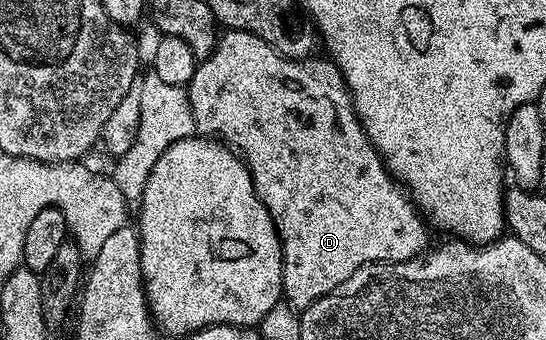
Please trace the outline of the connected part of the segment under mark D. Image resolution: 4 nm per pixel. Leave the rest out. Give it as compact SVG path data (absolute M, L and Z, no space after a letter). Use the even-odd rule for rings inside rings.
M228 30L217 39L216 48L208 55L208 59L197 63L191 82L186 85L196 123L195 131L205 138L215 138L223 142L244 161L244 165L250 170L258 198L272 216L276 233L280 236L280 249L284 263L282 266L283 299L297 310L309 308L314 301L330 294L338 286L342 286L342 282L346 282L346 278L350 278L350 274L354 274L356 270L367 264L414 260L429 247L429 245L427 246L429 225L426 223L425 217L416 207L416 201L412 199L408 189L388 171L384 164L384 157L378 154L378 150L370 142L366 130L360 125L360 119L356 117L356 107L352 105L352 94L348 91L338 66L328 58L316 59L290 60L254 34Z

